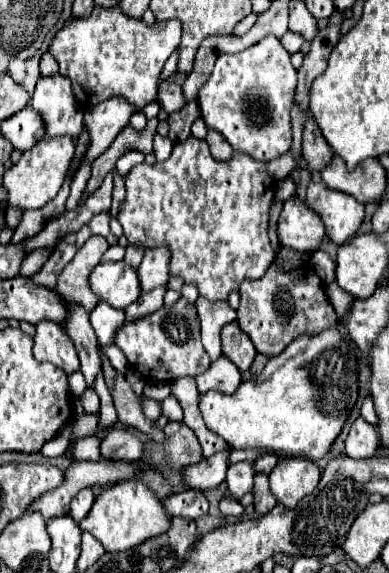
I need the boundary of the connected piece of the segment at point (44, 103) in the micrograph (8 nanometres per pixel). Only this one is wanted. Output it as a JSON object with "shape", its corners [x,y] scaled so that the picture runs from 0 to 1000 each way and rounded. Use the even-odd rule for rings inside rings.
{"shape":[[[131,129],[100,136],[80,188],[105,195],[121,237],[188,237],[198,241],[213,227],[213,188],[183,161],[183,140],[172,133]]]}

